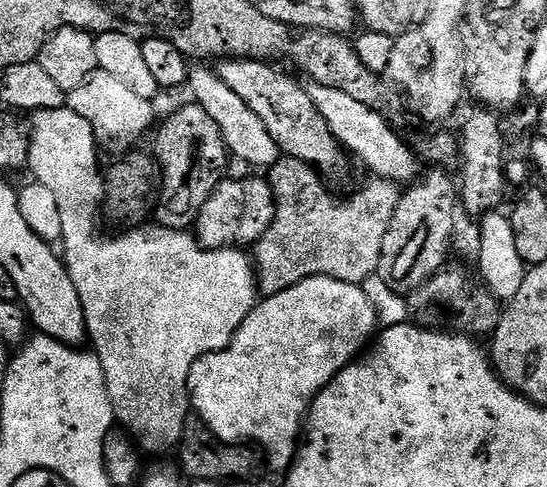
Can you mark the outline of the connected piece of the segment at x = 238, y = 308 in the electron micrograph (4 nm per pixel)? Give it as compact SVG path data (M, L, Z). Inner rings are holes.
M67 108L62 110L37 110L31 115L31 118L32 126L30 122L27 169L29 171L32 170L33 176L36 177L33 179L35 179L39 185L50 188L50 192L54 196L54 204L58 204L58 216L62 216L62 224L60 225L60 238L62 239L62 243L64 242L64 250L62 249L64 267L66 267L66 269L68 269L70 272L70 280L74 280L74 288L78 288L78 300L82 300L82 312L86 316L88 338L90 339L90 343L92 342L91 349L96 353L98 360L102 364L102 372L106 376L106 388L108 389L108 395L110 396L112 407L116 413L116 422L119 423L119 425L123 427L123 429L127 431L129 435L131 435L131 437L134 439L135 445L139 447L139 449L143 451L144 454L145 452L148 454L164 454L167 452L167 450L175 451L177 447L179 447L182 436L184 435L184 425L188 423L188 419L190 417L190 395L188 393L188 377L190 376L190 368L194 368L194 364L202 356L213 354L219 350L225 350L225 348L234 340L234 336L238 332L238 328L242 328L242 324L246 320L246 316L250 316L250 312L254 309L254 307L256 307L258 301L258 271L254 265L253 259L249 257L249 255L247 258L247 256L244 255L247 253L245 253L245 251L240 248L234 250L205 250L204 247L196 241L195 237L193 237L191 233L185 232L183 230L168 230L166 227L159 226L157 224L148 224L143 228L132 228L127 232L117 233L120 234L117 236L117 238L107 238L107 236L104 235L102 231L100 231L100 222L102 223L102 211L104 208L104 184L106 178L102 173L102 166L100 170L99 160L96 159L96 146L98 147L98 139L96 134L87 126L87 124L84 123L82 116L78 116L78 112L74 112L73 110L69 110Z

